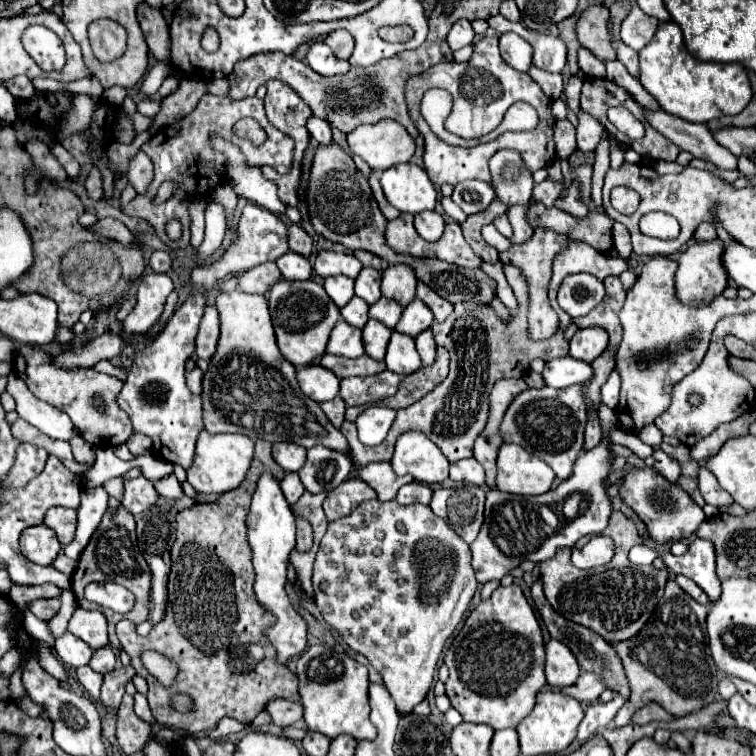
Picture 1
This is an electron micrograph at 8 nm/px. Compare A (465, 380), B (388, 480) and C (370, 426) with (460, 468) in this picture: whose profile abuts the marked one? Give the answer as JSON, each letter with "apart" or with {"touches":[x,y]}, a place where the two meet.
{"A":{"touches":[461,459]},"B":"apart","C":"apart"}

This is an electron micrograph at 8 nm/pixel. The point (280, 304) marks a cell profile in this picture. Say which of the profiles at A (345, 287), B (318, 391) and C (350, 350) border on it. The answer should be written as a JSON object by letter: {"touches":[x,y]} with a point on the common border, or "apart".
{"A":{"touches":[330,296]},"B":{"touches":[308,364]},"C":{"touches":[330,334]}}

